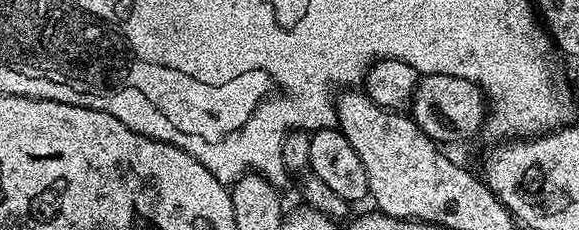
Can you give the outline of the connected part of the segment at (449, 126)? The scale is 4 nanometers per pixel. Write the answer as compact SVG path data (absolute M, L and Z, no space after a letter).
M448 74L422 75L409 107L410 117L415 119L421 132L425 132L425 136L440 144L473 137L478 130L484 129L488 113L487 96L479 83L461 80L461 76Z

